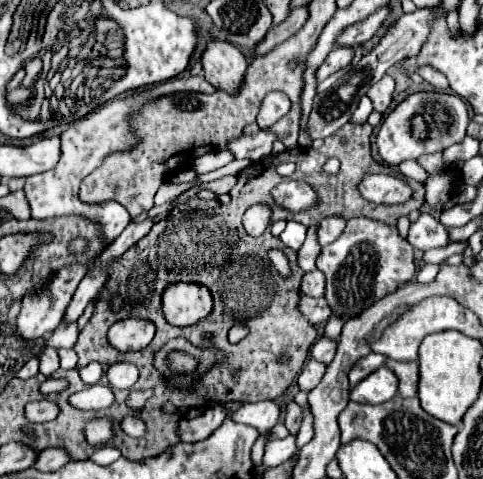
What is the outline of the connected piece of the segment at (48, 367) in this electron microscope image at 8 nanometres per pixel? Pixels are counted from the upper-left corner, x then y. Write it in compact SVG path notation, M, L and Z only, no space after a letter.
M45 346L43 352L39 352L39 372L45 376L51 376L59 368L59 356L57 350L51 346Z

